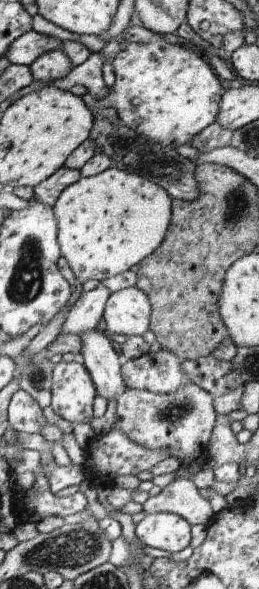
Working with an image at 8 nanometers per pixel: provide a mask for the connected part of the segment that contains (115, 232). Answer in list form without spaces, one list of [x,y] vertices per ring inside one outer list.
[[[117,168],[91,177],[82,177],[61,192],[52,207],[57,224],[60,254],[73,270],[77,283],[63,310],[43,326],[24,351],[25,362],[46,350],[63,330],[77,291],[89,280],[103,281],[141,265],[163,243],[172,218],[172,199],[155,182]]]

